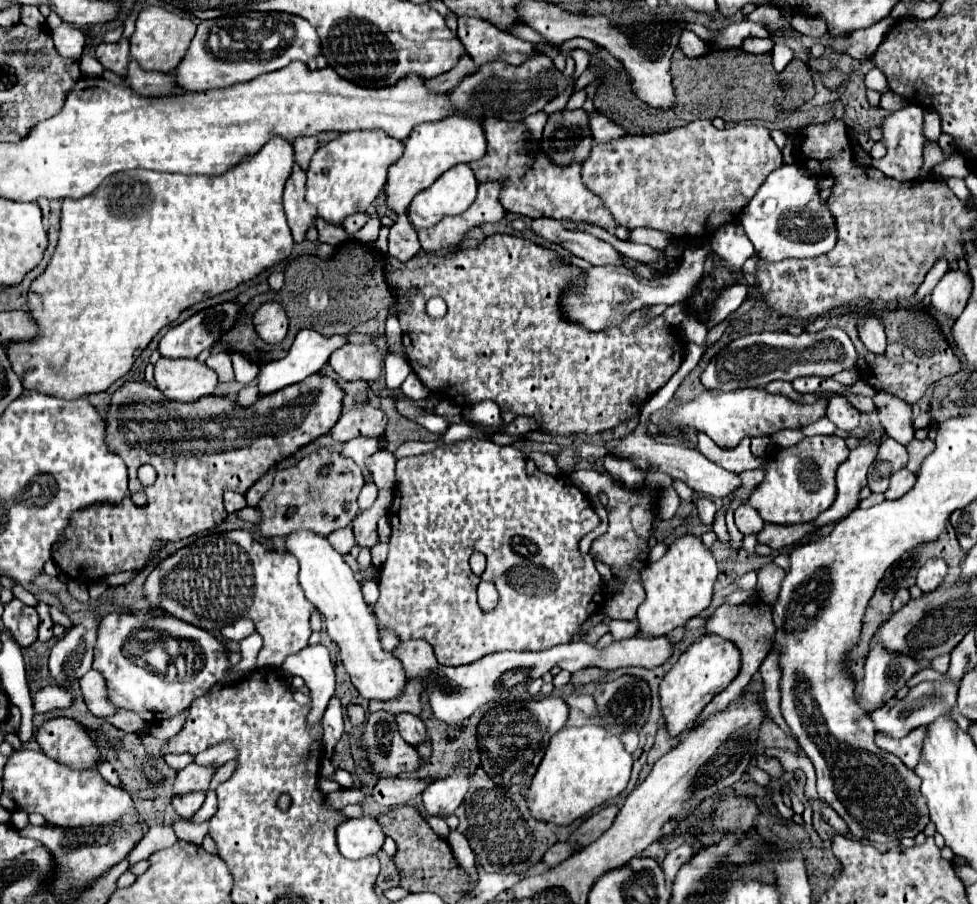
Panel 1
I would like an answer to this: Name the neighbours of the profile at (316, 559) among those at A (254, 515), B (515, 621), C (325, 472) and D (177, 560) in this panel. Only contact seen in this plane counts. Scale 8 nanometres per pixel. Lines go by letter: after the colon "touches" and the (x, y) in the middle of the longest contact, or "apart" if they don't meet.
A: apart
B: touches (376, 618)
C: touches (309, 531)
D: touches (298, 579)

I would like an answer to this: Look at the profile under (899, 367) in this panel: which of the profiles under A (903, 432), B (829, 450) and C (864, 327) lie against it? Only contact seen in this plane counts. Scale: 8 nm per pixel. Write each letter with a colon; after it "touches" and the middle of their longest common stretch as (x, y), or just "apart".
A: touches (895, 396)
B: apart
C: touches (863, 342)

